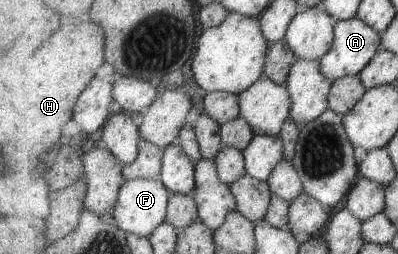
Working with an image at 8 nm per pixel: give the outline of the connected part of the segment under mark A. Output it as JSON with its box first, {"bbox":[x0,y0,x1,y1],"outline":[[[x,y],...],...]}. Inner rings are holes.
{"bbox":[320,17,382,82],"outline":[[[357,17],[339,21],[338,25],[335,26],[334,45],[320,60],[323,74],[332,82],[346,76],[358,76],[363,69],[367,68],[367,64],[375,58],[375,54],[382,49],[382,40],[379,30],[375,30],[373,26],[369,26],[367,22],[363,22]]]}

